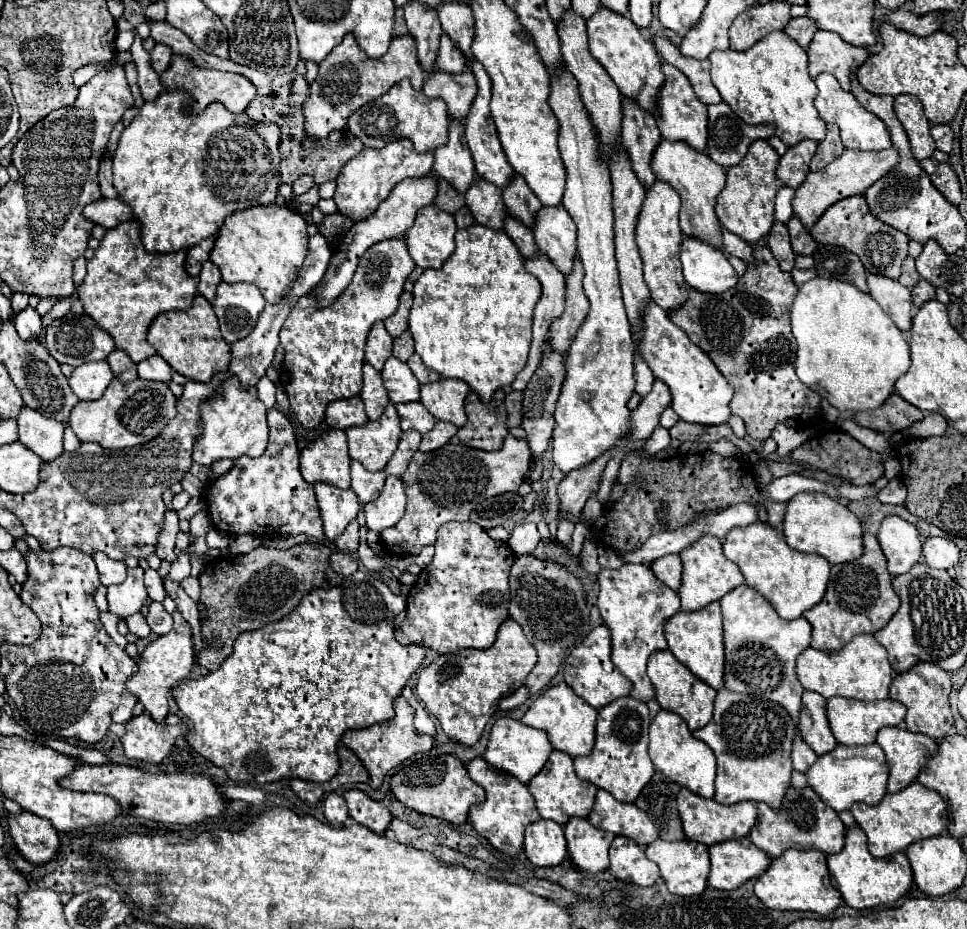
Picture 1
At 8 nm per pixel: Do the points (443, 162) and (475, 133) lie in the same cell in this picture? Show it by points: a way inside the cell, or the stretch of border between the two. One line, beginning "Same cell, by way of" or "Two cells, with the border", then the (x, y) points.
Two cells, with the border (464, 122), (465, 137), (475, 164), (477, 178)

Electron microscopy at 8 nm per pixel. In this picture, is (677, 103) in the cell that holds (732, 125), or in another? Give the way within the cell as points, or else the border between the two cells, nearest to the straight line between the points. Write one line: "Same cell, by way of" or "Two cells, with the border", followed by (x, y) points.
Two cells, with the border (707, 107), (709, 130), (707, 153)

